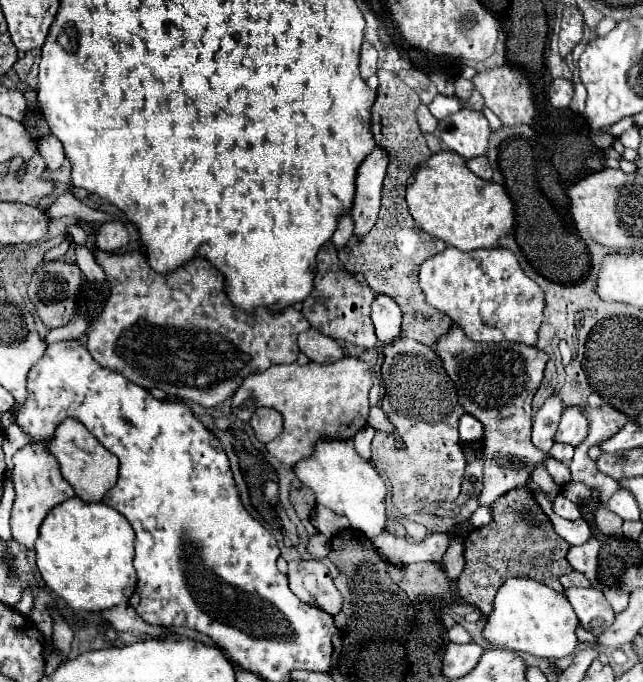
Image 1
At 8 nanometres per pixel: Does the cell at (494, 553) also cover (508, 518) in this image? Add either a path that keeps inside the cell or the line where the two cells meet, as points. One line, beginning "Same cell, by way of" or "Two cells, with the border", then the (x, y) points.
Same cell, by way of (490, 552)

